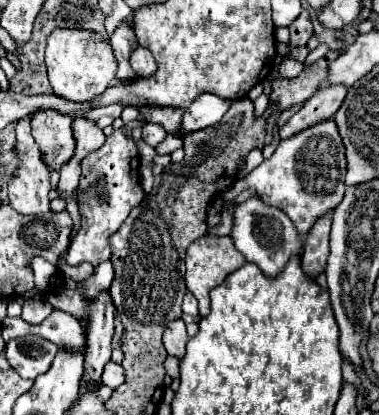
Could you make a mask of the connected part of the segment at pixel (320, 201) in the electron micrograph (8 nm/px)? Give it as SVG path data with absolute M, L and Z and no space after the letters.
M325 119L289 139L281 139L279 147L269 159L255 167L247 177L233 181L233 185L224 193L225 197L233 200L247 187L253 187L265 203L283 209L299 233L307 233L321 215L341 203L345 195L345 167L345 147L337 123L333 119Z

